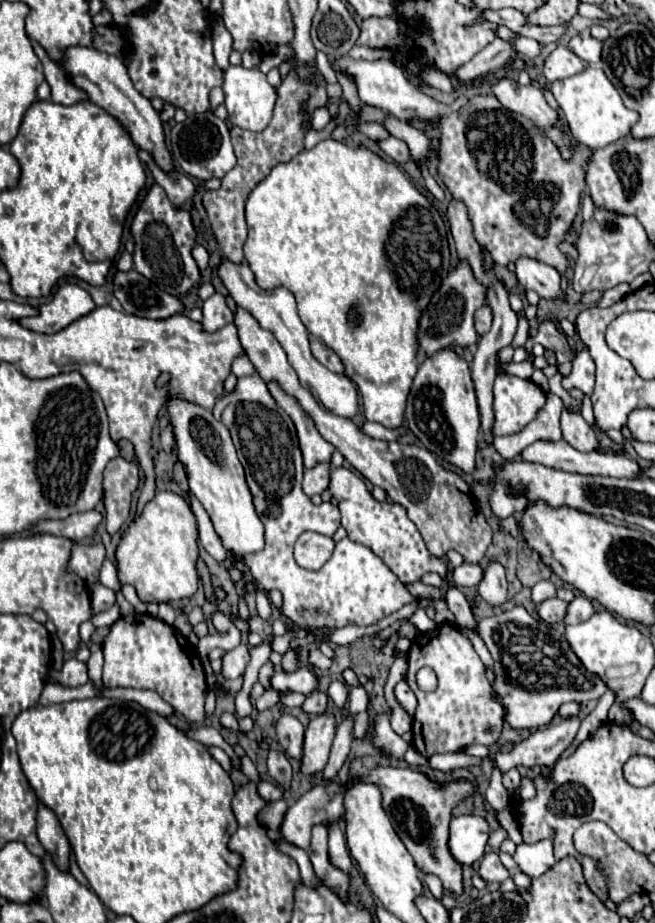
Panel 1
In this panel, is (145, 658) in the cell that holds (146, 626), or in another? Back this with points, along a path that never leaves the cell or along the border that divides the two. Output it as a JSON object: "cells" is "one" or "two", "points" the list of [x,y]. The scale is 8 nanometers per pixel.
{"cells":"one","points":[[152,642]]}

